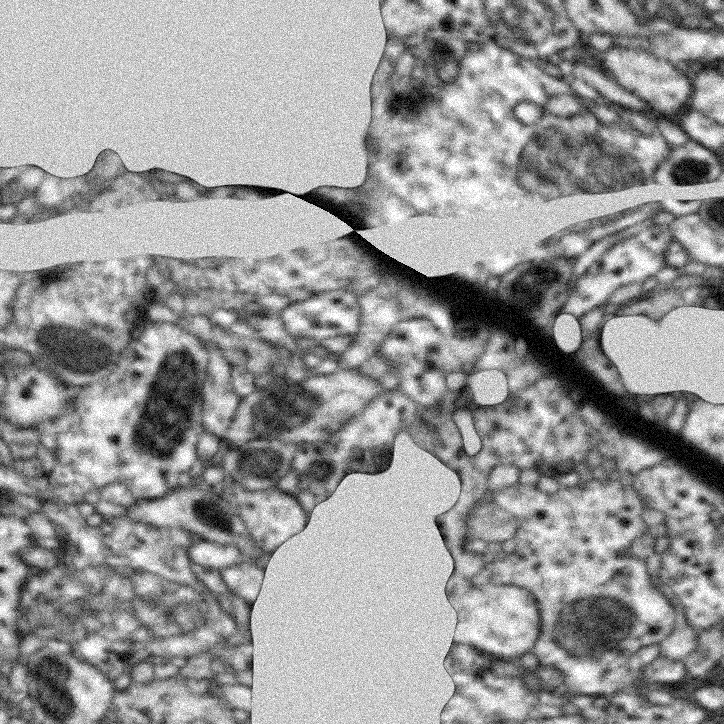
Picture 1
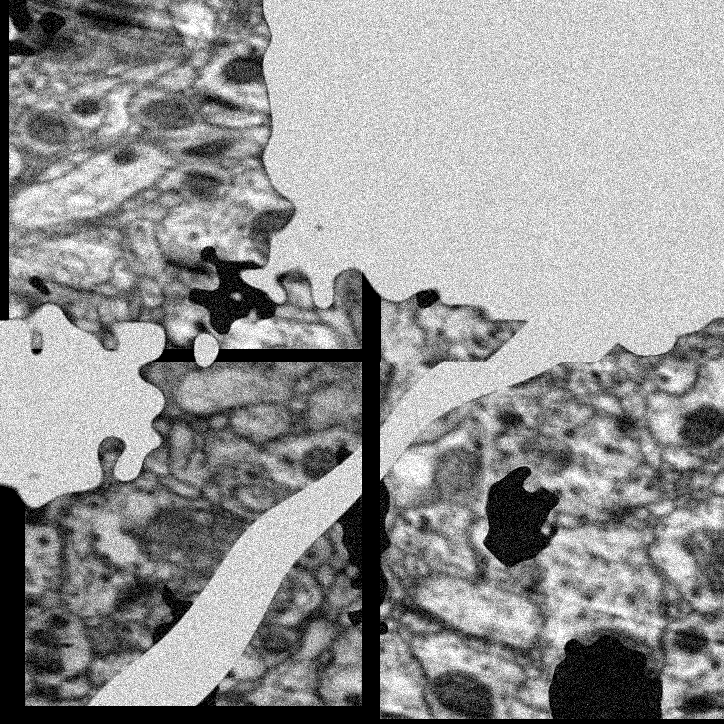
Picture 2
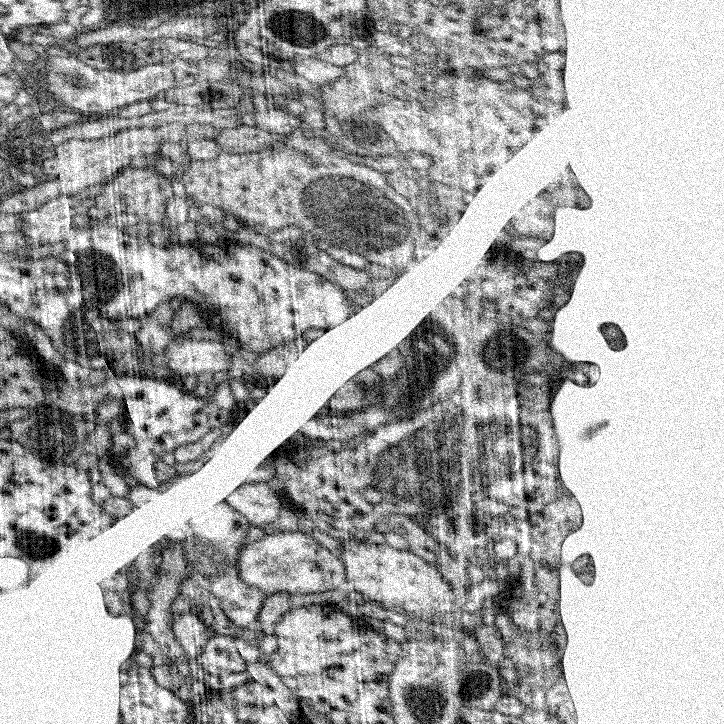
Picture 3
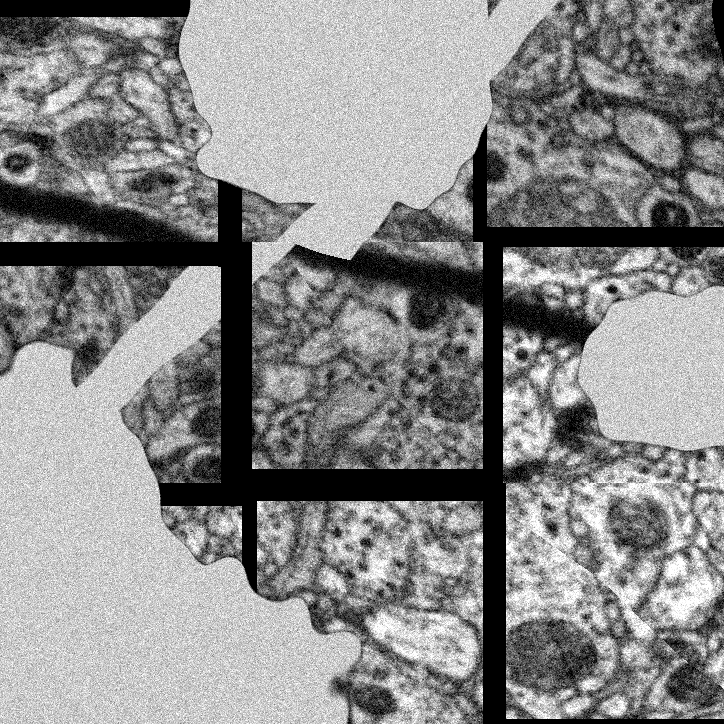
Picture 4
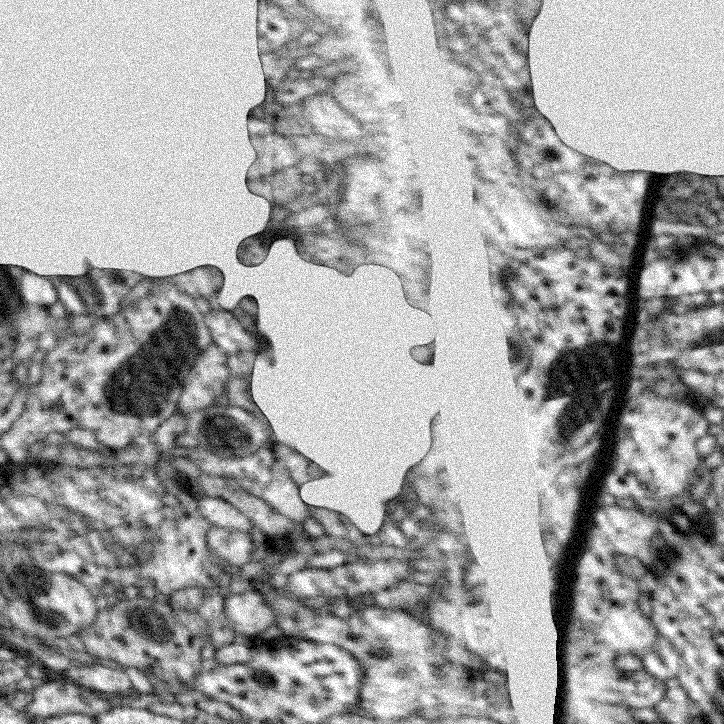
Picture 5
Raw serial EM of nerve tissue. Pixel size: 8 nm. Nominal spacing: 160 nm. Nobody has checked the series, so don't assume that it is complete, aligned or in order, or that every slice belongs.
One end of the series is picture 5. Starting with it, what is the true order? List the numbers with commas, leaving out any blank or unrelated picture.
5, 1, 4, 2, 3

